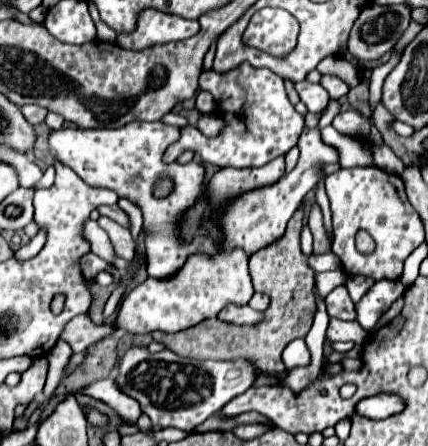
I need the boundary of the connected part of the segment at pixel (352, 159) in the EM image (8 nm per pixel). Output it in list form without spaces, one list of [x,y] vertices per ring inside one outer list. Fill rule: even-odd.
[[[332,125],[322,130],[322,140],[334,146],[340,152],[340,166],[354,168],[354,166],[376,166],[374,164],[374,150],[366,136],[362,134],[340,134]]]

